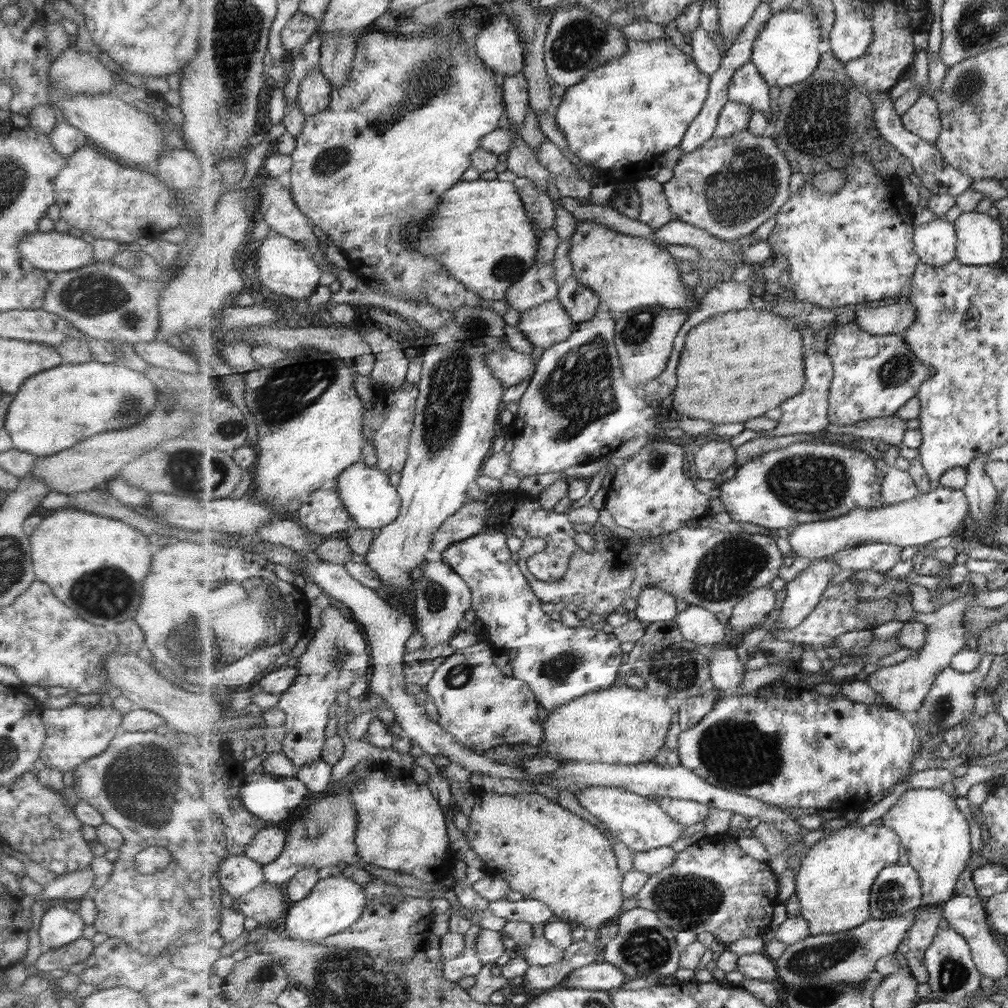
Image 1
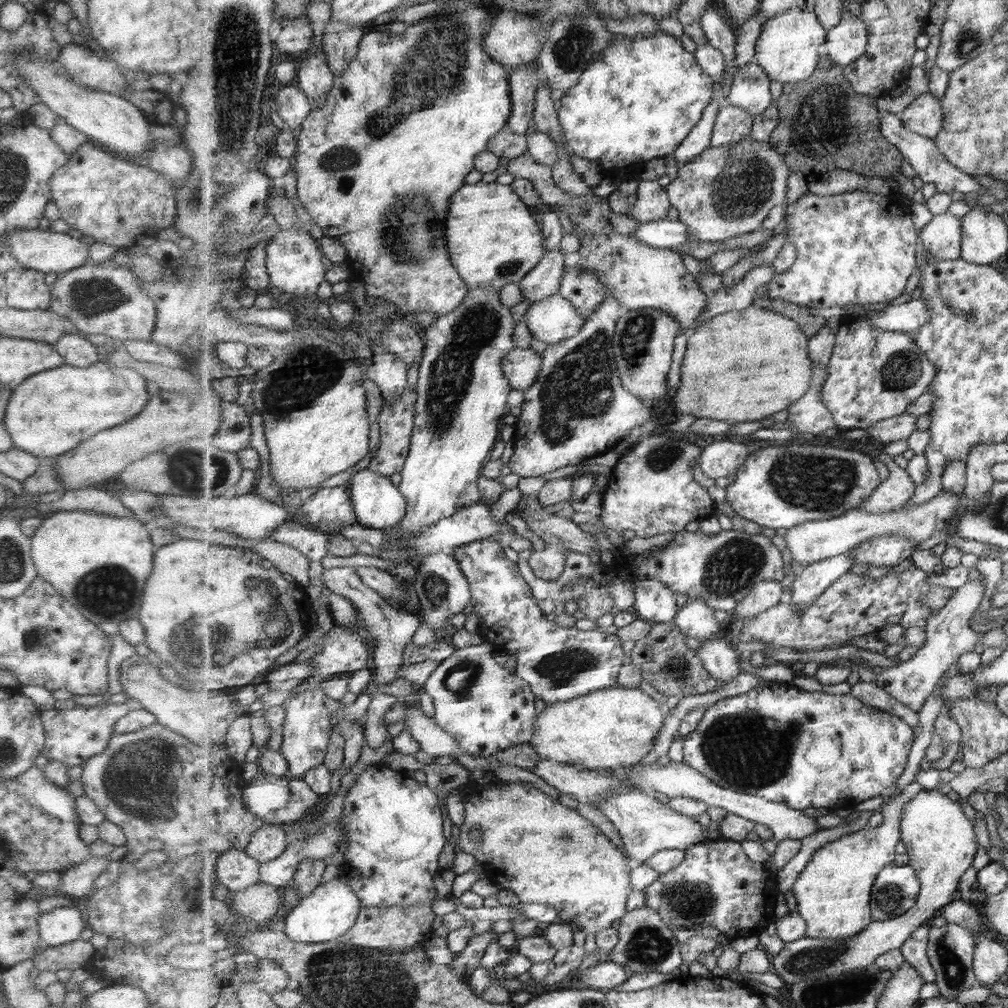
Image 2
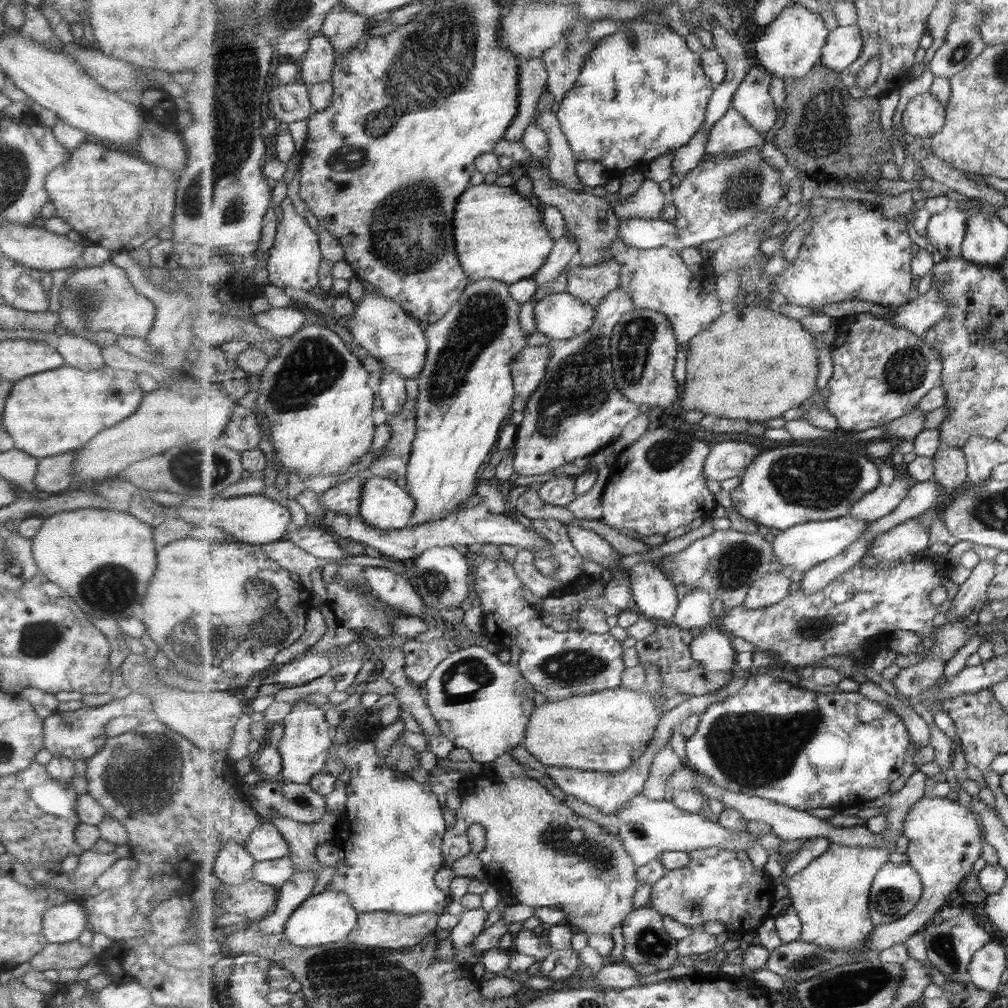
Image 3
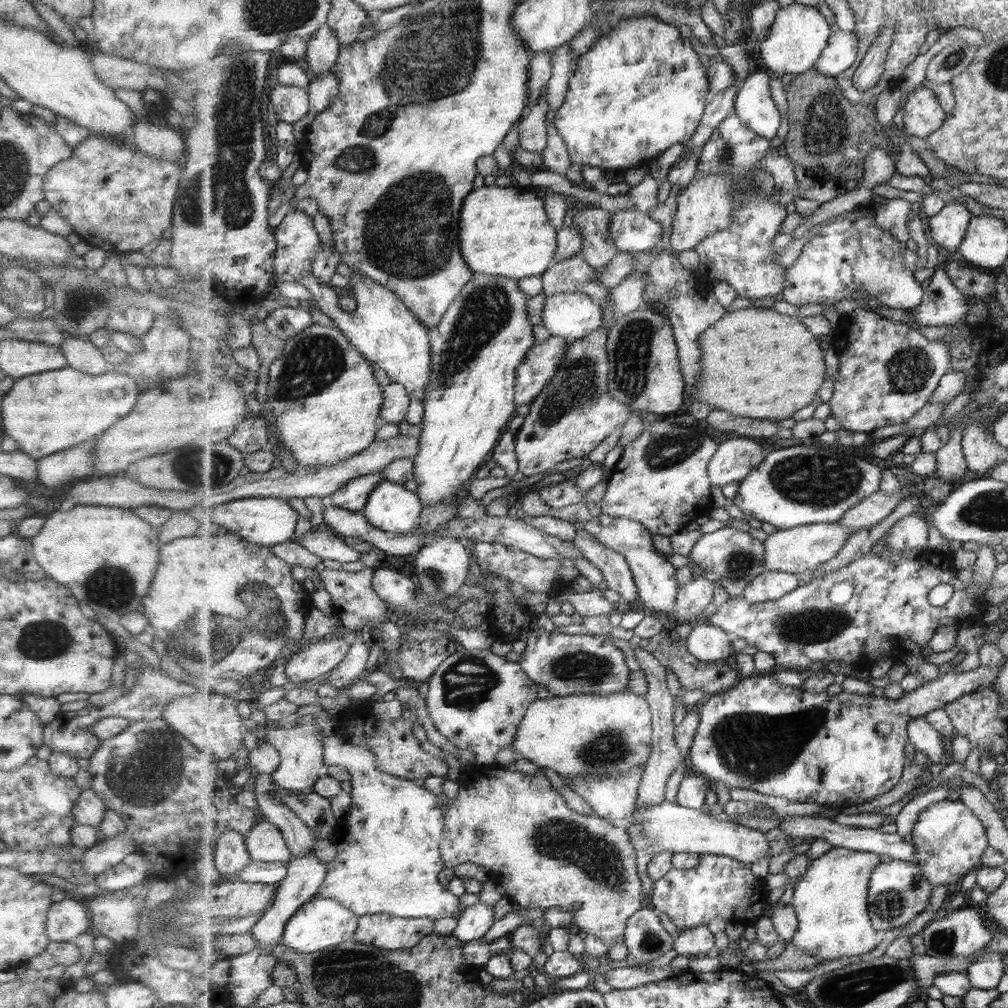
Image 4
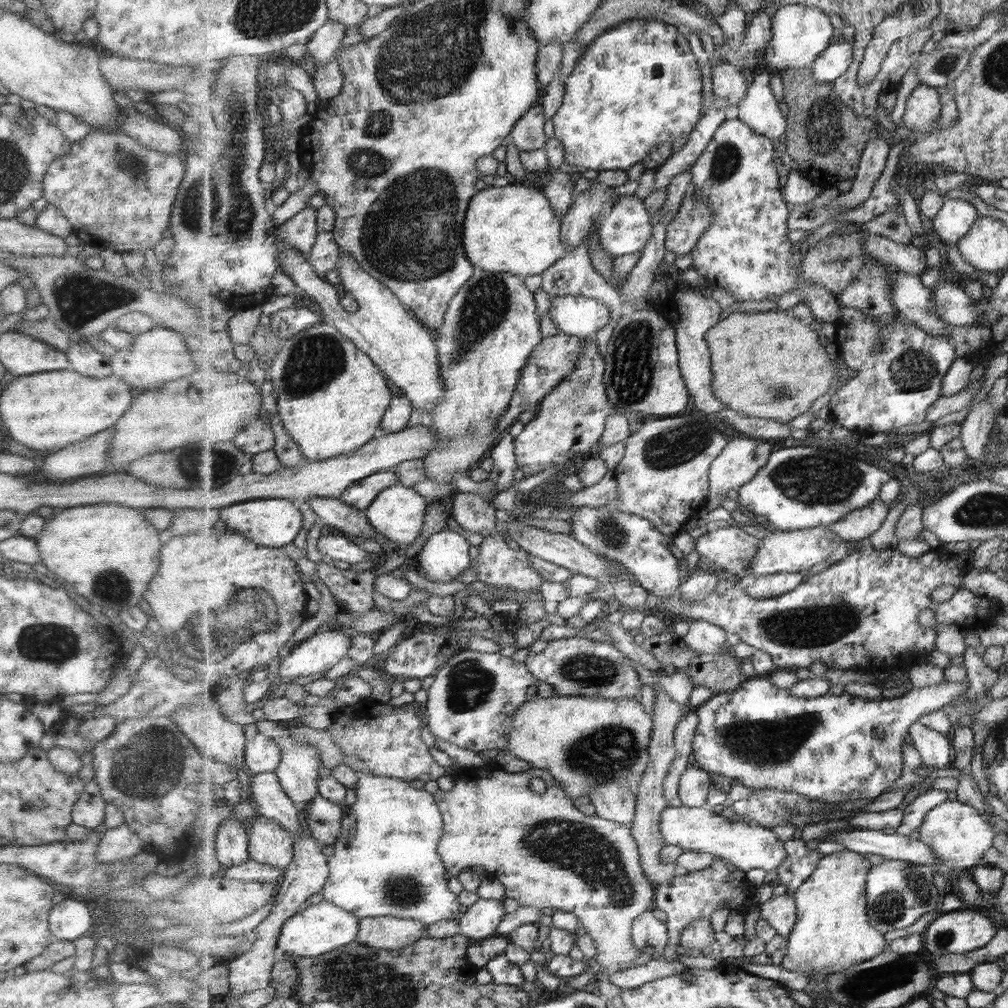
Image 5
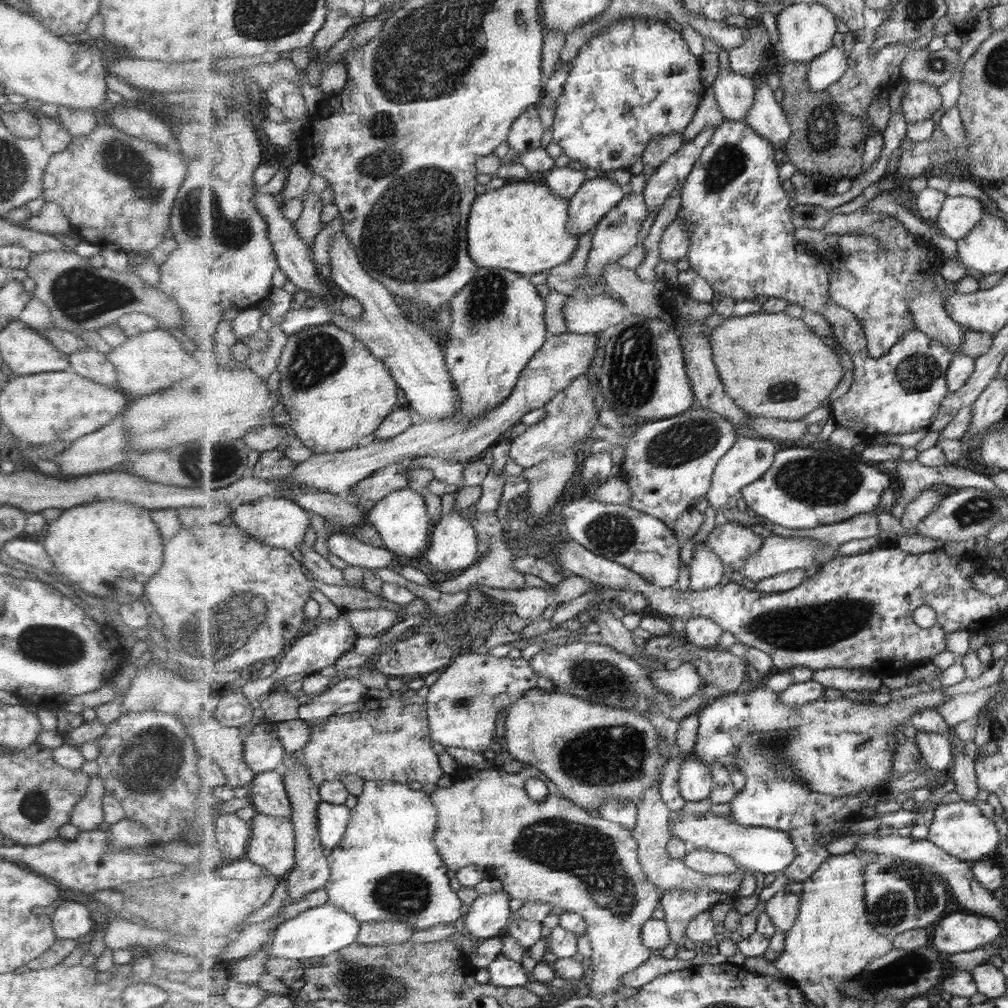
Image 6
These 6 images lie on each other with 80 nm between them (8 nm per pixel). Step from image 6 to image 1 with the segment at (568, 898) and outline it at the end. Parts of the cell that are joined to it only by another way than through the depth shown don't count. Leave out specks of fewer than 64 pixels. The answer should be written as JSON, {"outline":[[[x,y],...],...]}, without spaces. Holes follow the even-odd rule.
{"outline":[[[485,792],[483,796],[476,800],[472,807],[472,812],[469,818],[469,827],[464,833],[465,838],[469,842],[470,848],[495,872],[495,876],[507,879],[510,882],[513,890],[523,894],[524,898],[542,900],[555,913],[557,920],[568,922],[573,926],[581,924],[586,930],[594,930],[598,932],[601,927],[604,927],[613,918],[621,914],[623,908],[624,894],[622,891],[622,884],[626,874],[623,874],[617,866],[617,856],[615,850],[611,846],[611,842],[603,832],[589,824],[587,820],[580,818],[577,814],[569,812],[567,808],[563,808],[561,804],[551,801],[547,796],[536,792],[522,792],[521,794],[497,794],[496,792]]]}

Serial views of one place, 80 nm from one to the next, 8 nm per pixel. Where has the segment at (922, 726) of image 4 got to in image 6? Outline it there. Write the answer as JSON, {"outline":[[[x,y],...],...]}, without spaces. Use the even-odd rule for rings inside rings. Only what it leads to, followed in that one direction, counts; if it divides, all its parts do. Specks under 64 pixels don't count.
{"outline":[[[918,732],[914,740],[922,751],[922,760],[933,770],[950,772],[954,764],[954,744],[947,735],[940,733]]]}

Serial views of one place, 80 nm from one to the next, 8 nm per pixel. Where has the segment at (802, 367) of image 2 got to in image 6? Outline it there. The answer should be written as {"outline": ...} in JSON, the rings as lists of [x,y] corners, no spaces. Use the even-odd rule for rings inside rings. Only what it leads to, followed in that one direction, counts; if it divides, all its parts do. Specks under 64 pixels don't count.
{"outline":[[[751,313],[745,316],[731,314],[726,321],[710,334],[714,350],[714,361],[719,376],[727,388],[727,396],[739,402],[739,406],[753,417],[778,418],[779,420],[801,420],[809,412],[821,408],[823,400],[843,380],[843,366],[837,351],[827,338],[817,336],[802,319],[789,314]]]}

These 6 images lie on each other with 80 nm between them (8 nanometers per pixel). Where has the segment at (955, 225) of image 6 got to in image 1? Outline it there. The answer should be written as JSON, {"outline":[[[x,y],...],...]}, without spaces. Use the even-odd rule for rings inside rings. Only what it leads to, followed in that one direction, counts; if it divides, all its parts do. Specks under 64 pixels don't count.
{"outline":[[[943,217],[917,225],[914,243],[920,260],[929,266],[945,266],[957,258],[958,234],[954,222]]]}

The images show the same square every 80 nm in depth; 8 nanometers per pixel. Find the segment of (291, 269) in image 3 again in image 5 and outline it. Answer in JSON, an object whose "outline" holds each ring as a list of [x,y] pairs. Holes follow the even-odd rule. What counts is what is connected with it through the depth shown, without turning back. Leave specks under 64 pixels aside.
{"outline":[[[310,205],[286,219],[275,229],[277,240],[286,242],[291,249],[295,249],[307,257],[311,255],[311,250],[317,242],[317,234],[319,234],[318,209]]]}

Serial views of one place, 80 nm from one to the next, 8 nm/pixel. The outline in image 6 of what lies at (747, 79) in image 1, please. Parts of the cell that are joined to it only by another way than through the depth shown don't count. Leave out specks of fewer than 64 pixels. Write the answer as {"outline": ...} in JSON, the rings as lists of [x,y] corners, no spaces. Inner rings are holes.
{"outline":[[[766,78],[757,84],[756,101],[744,122],[776,147],[785,147],[793,134],[792,126],[782,104],[775,98],[774,88],[771,88]]]}

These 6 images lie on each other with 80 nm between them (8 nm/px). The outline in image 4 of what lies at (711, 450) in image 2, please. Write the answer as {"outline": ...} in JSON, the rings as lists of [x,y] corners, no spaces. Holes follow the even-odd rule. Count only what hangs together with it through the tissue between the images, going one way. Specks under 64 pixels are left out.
{"outline":[[[742,436],[722,442],[708,468],[712,485],[719,488],[734,482],[739,485],[750,477],[766,461],[768,453],[763,445],[760,440]]]}

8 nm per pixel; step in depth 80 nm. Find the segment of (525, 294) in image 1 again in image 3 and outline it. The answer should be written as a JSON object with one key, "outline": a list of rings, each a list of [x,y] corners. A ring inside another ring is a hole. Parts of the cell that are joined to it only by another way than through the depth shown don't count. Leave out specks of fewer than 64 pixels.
{"outline":[[[563,237],[554,243],[555,248],[553,248],[551,256],[547,258],[546,264],[533,277],[539,289],[548,288],[550,282],[554,282],[560,274],[564,273],[573,254],[580,252],[579,244],[577,247],[568,237]]]}

